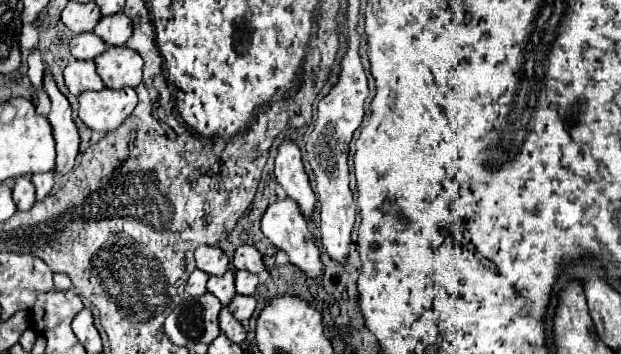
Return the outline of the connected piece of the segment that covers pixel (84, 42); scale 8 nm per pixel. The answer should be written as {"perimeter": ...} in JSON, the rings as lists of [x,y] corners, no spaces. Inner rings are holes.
{"perimeter":[[[83,32],[83,34],[77,34],[71,40],[69,48],[71,48],[73,58],[77,58],[81,54],[87,54],[87,56],[95,56],[97,58],[107,48],[107,44],[99,36],[95,36],[93,32]]]}

